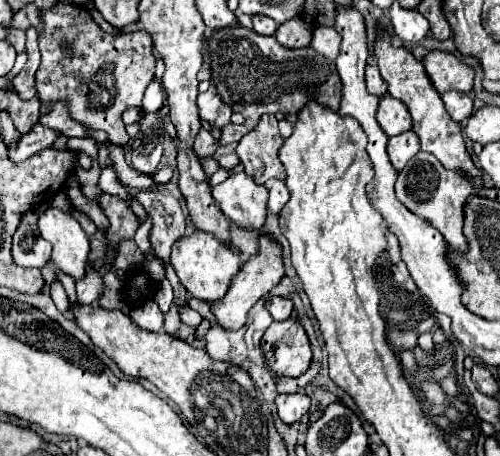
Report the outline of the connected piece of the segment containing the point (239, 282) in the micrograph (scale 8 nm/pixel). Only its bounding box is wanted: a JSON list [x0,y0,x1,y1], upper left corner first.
[211,236,283,330]

